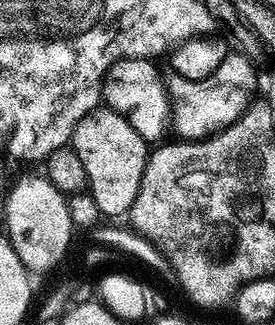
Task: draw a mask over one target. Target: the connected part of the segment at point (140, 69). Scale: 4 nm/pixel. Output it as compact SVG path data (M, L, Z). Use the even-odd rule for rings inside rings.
M127 57L107 69L101 85L103 104L122 114L149 143L154 143L154 140L161 137L165 127L167 130L170 119L170 112L165 101L168 91L164 87L161 70L155 65L157 64L151 58Z

